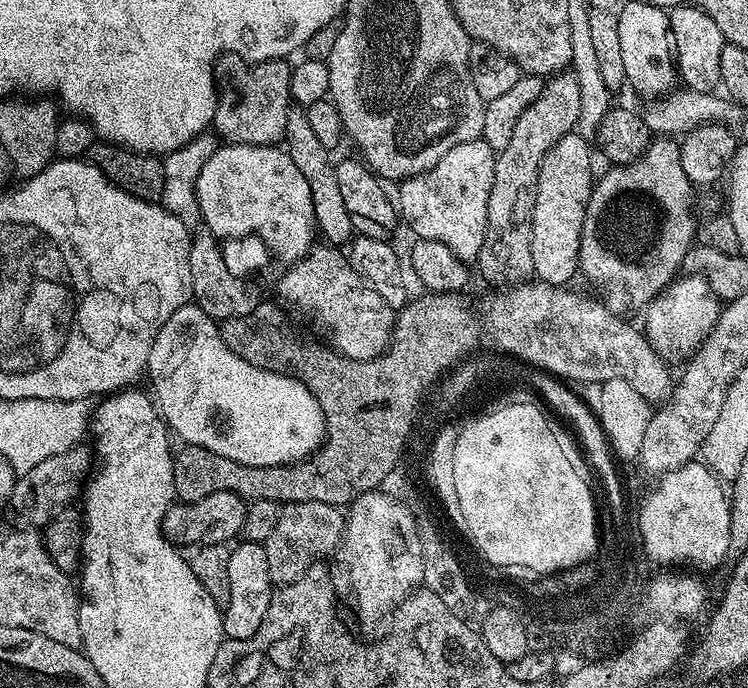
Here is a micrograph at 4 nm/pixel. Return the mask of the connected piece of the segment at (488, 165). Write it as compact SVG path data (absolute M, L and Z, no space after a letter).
M483 140L462 142L462 146L454 146L454 150L446 150L442 158L438 158L429 172L417 176L409 176L407 180L399 181L394 200L398 205L399 215L408 223L408 228L413 232L413 237L421 240L437 240L442 246L450 246L458 258L465 262L479 261L482 242L486 238L486 214L490 202L490 186L494 182L494 166L498 153Z

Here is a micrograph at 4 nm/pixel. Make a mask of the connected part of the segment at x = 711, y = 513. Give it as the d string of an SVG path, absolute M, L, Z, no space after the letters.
M695 460L665 473L655 484L656 488L645 498L640 508L640 536L644 539L642 552L662 568L674 568L676 564L684 563L696 566L718 565L729 553L731 508L719 477L706 464Z

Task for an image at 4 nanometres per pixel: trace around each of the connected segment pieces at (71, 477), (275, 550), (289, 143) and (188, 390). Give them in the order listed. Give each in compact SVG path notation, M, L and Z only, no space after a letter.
M84 446L70 448L58 455L51 455L45 461L28 472L21 473L12 485L11 498L9 500L9 513L12 512L17 529L39 529L50 520L50 518L62 509L69 507L73 498L79 495L82 483L87 479L92 465L92 454Z
M294 502L293 504L283 505L278 518L278 526L274 526L274 530L270 533L270 538L266 538L262 542L266 550L266 562L270 566L270 578L273 585L283 586L292 583L293 580L299 580L301 576L311 569L308 567L319 556L328 556L335 548L337 551L344 539L345 523L345 513L334 504L327 504L326 502Z
M298 108L289 109L284 146L291 156L291 161L302 171L302 176L310 184L311 198L314 202L314 218L316 227L321 237L325 236L327 243L332 246L344 246L353 239L350 214L346 214L343 204L343 195L339 190L336 164L332 160L331 151L323 146L315 137L314 130L310 127L309 118L305 111Z
M194 302L174 310L166 318L166 326L158 330L154 346L150 346L146 376L152 379L151 395L169 429L188 443L185 445L221 460L233 460L247 468L273 468L307 460L324 442L324 415L315 394L291 374L259 368L238 358L226 346L220 324Z

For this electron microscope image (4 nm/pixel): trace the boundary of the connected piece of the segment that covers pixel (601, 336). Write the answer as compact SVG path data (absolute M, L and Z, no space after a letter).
M537 280L491 289L492 292L483 298L480 308L478 306L481 321L487 333L490 332L493 340L504 351L530 362L529 365L535 369L549 372L562 380L574 380L594 386L604 385L610 380L624 379L649 404L667 401L672 395L674 376L668 373L668 368L664 365L667 363L649 343L645 333L628 324L623 315L610 311L603 301L596 298L592 300L570 289Z

